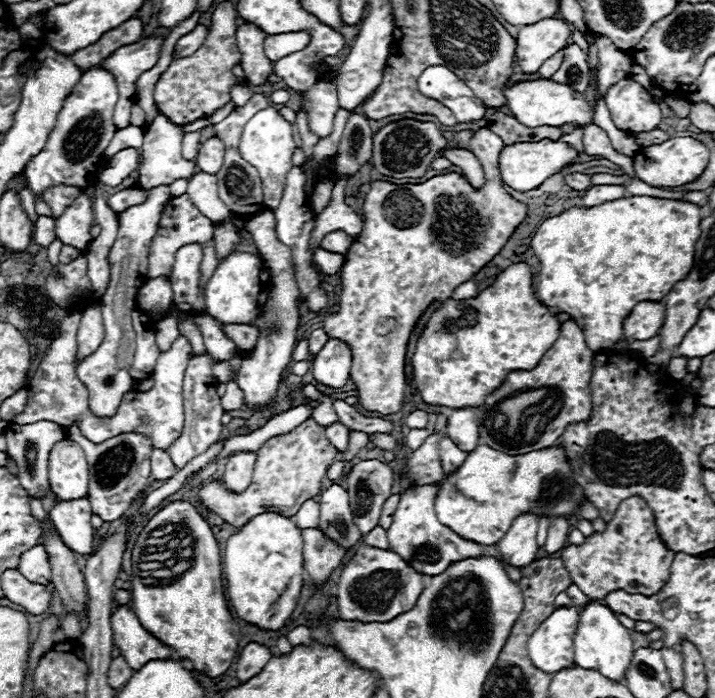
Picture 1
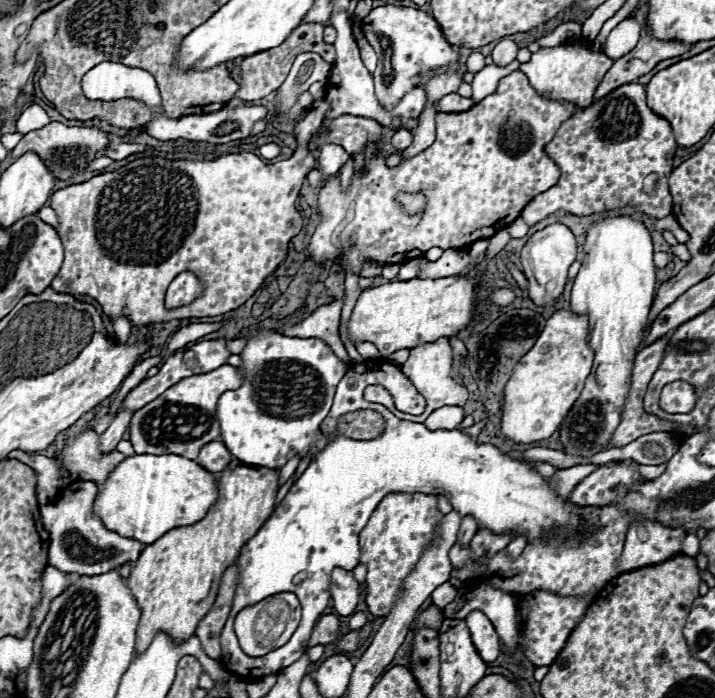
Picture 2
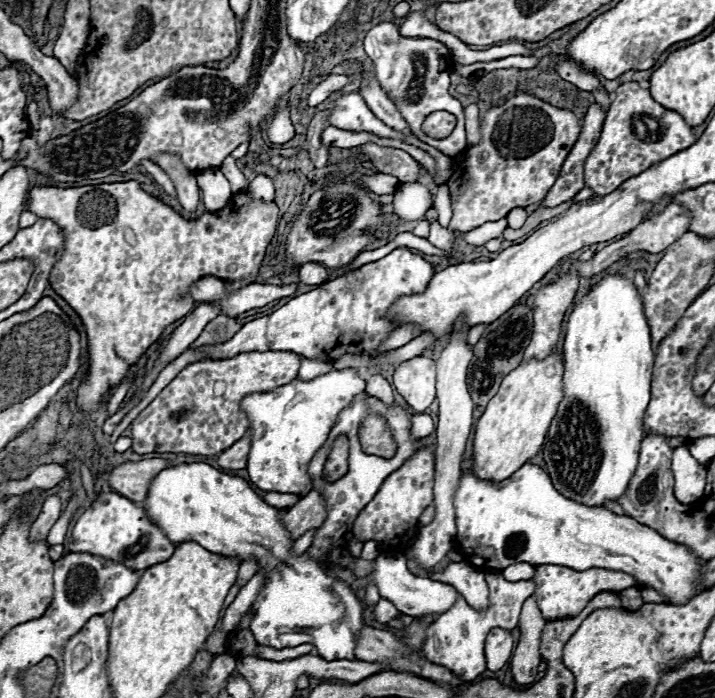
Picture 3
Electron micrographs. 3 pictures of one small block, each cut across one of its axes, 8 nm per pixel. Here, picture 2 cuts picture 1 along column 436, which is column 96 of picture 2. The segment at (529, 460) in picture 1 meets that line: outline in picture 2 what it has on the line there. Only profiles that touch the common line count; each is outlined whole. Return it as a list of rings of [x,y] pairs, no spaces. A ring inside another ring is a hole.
[[[176,454],[126,456],[98,488],[94,512],[100,522],[108,530],[142,544],[152,544],[172,528],[202,520],[218,498],[214,476],[194,460]]]

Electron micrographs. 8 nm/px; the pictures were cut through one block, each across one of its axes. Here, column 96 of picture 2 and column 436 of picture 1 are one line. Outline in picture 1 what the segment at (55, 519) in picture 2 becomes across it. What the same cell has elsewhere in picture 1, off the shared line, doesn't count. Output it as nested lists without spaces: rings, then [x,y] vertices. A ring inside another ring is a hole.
[[[410,486],[400,494],[398,508],[394,512],[392,526],[388,528],[388,550],[402,556],[416,572],[436,576],[444,572],[452,562],[482,556],[482,546],[470,540],[460,538],[450,528],[438,522],[434,514],[434,498],[438,494],[438,486]]]

